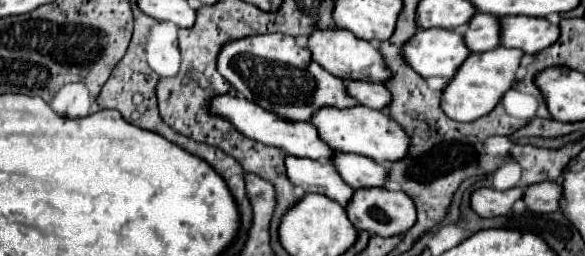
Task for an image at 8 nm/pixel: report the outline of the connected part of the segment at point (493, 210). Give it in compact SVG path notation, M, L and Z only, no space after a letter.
M490 187L476 189L470 195L470 207L480 215L480 217L496 217L496 215L506 215L514 201L522 197L522 189L514 187L508 191L496 191Z

